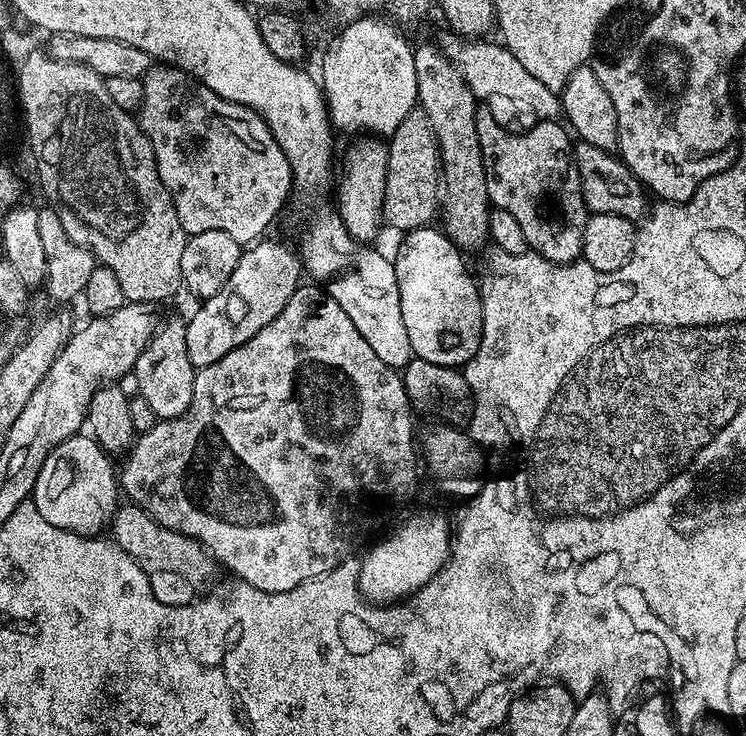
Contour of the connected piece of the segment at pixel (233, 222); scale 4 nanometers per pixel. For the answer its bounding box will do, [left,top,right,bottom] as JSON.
[138,66,293,246]

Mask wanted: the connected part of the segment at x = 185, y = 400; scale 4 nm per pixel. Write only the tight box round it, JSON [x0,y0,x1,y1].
[134,319,198,422]

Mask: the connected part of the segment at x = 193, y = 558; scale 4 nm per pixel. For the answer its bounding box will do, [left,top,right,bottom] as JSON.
[110,502,214,584]

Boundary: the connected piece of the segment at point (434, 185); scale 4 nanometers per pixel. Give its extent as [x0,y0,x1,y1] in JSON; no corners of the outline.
[384,106,442,234]

